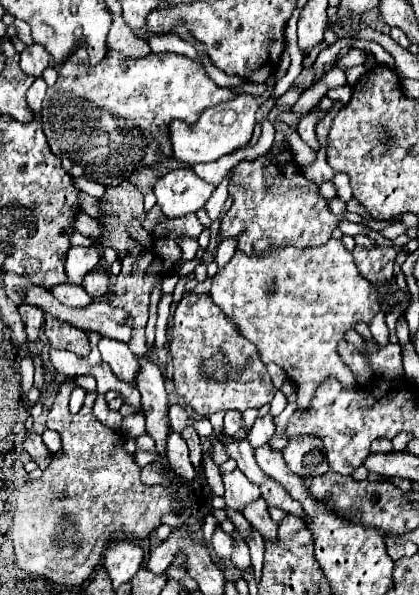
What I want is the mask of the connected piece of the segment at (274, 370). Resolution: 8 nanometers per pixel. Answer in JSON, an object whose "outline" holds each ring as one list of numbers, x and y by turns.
{"outline":[[269,363,266,367,274,387,279,390,283,382,287,379,286,373,275,363]]}

